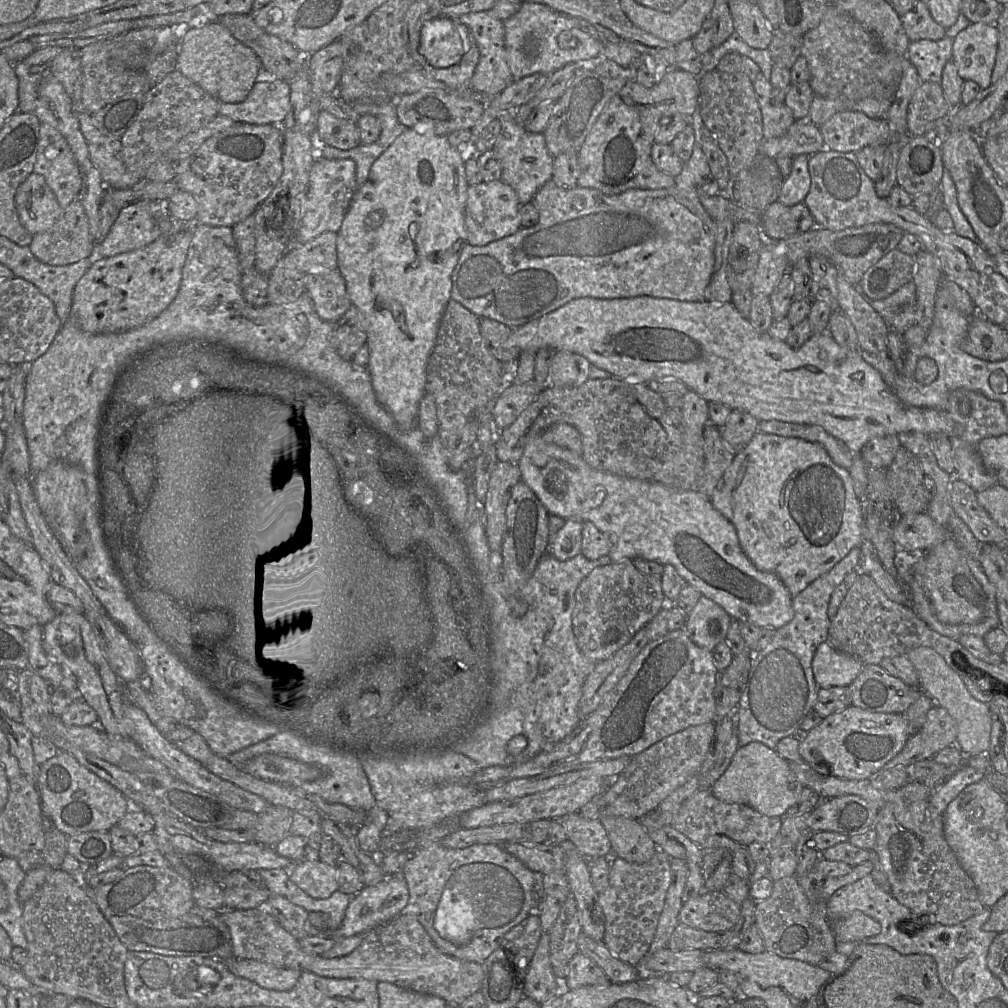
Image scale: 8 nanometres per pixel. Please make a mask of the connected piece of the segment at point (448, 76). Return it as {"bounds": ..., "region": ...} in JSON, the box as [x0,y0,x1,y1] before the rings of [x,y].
{"bounds":[416,19,479,90],"region":[[[459,19],[455,20],[455,26],[464,45],[464,54],[460,61],[447,68],[435,68],[419,54],[416,65],[427,77],[444,83],[451,90],[461,90],[470,85],[479,61],[479,51],[468,27],[460,23]]]}

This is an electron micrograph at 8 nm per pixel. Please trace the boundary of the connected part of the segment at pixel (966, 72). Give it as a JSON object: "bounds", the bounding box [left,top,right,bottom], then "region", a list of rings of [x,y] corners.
{"bounds":[952,23,998,89],"region":[[[970,23],[960,31],[952,44],[952,60],[959,76],[976,82],[981,89],[991,85],[998,44],[996,25]]]}

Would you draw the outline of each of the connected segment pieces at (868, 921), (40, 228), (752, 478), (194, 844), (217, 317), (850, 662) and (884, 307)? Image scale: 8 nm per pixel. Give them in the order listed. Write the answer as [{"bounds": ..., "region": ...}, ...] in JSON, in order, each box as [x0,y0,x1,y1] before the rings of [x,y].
[{"bounds":[832,911,880,942],"region":[[[854,911],[844,919],[834,920],[832,928],[837,942],[861,942],[880,933],[880,924],[860,911]]]},{"bounds":[15,172,63,236],"region":[[[35,172],[18,187],[15,205],[21,224],[33,236],[54,227],[63,213],[45,178]]]},{"bounds":[711,431,864,598],"region":[[[758,431],[747,446],[735,454],[711,502],[734,525],[741,550],[753,565],[760,571],[775,574],[792,598],[863,541],[864,504],[855,494],[849,471],[836,465],[820,444],[797,437]]]},{"bounds":[151,812,292,886],"region":[[[170,812],[151,814],[155,826],[155,836],[158,851],[166,859],[168,866],[180,876],[188,880],[193,886],[220,884],[222,880],[235,870],[259,869],[291,869],[292,860],[280,856],[274,846],[259,843],[221,843],[209,839],[203,833],[204,829],[197,829],[179,820]]]},{"bounds":[22,224,469,531],"region":[[[200,224],[194,231],[188,248],[179,292],[172,304],[156,319],[134,330],[109,334],[85,332],[75,325],[70,325],[71,322],[64,322],[47,351],[27,367],[22,421],[33,477],[51,462],[62,460],[86,472],[98,473],[100,480],[100,433],[111,394],[120,375],[138,357],[156,346],[180,340],[200,340],[230,349],[243,359],[295,370],[327,384],[348,403],[363,423],[388,437],[412,457],[421,476],[434,489],[449,521],[458,531],[461,514],[469,500],[467,486],[469,464],[464,463],[459,470],[452,470],[448,465],[439,435],[427,439],[419,426],[403,430],[397,425],[391,414],[378,402],[368,368],[345,360],[336,352],[332,345],[332,336],[338,322],[324,321],[318,316],[308,291],[304,291],[296,301],[289,304],[266,304],[256,307],[250,305],[244,297],[242,276],[242,265],[232,227]]]},{"bounds":[811,641,863,688],"region":[[[826,641],[818,645],[811,663],[815,682],[820,688],[849,686],[863,665],[858,659],[835,650]]]},{"bounds":[867,281,916,335],"region":[[[910,281],[884,299],[867,301],[883,317],[889,329],[903,335],[916,324],[915,290],[914,283]]]}]

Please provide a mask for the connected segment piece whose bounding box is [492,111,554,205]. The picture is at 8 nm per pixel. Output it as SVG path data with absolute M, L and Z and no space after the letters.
M514 111L500 112L500 134L492 148L501 163L502 176L506 184L515 191L520 205L532 202L537 191L553 176L553 156L548 151L543 133L527 131L514 117Z

